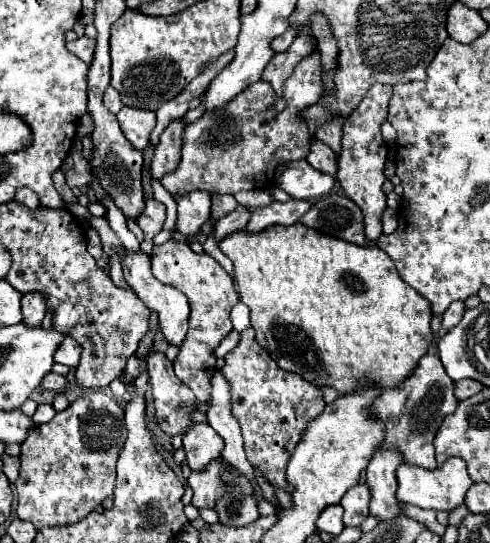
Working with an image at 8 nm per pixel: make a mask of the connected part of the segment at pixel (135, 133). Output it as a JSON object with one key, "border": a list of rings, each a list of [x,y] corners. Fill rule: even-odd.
{"border":[[[122,107],[120,113],[116,115],[124,137],[134,145],[134,149],[144,151],[148,147],[148,137],[152,129],[156,127],[156,113],[152,111],[142,111],[134,107]]]}

